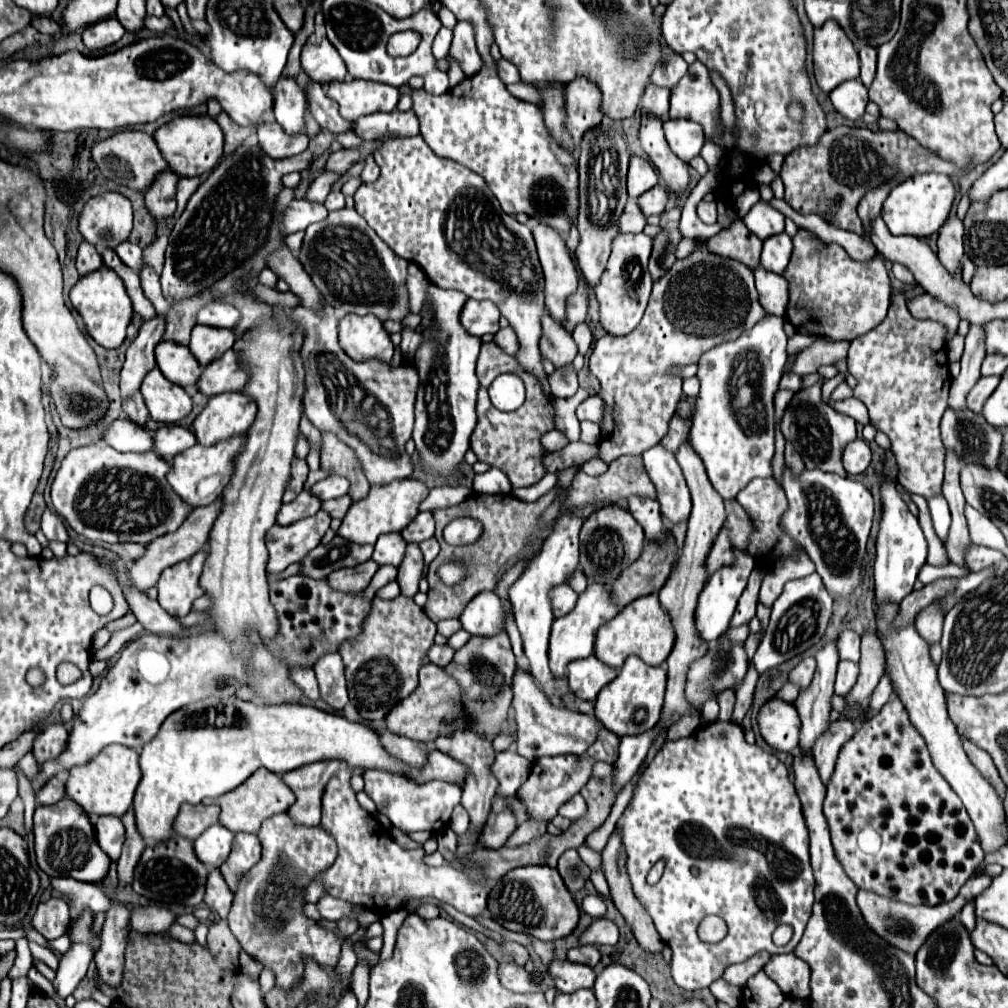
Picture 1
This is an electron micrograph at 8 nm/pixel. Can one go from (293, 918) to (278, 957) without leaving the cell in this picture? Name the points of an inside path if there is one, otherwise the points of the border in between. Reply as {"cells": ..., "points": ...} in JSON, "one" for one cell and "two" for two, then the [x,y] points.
{"cells":"one","points":[[286,938]]}

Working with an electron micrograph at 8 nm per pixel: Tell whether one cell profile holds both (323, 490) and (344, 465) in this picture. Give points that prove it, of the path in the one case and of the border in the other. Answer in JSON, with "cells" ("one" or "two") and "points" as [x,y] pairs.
{"cells":"two","points":[[330,476],[345,476],[345,479],[348,479],[350,483],[348,494]]}

